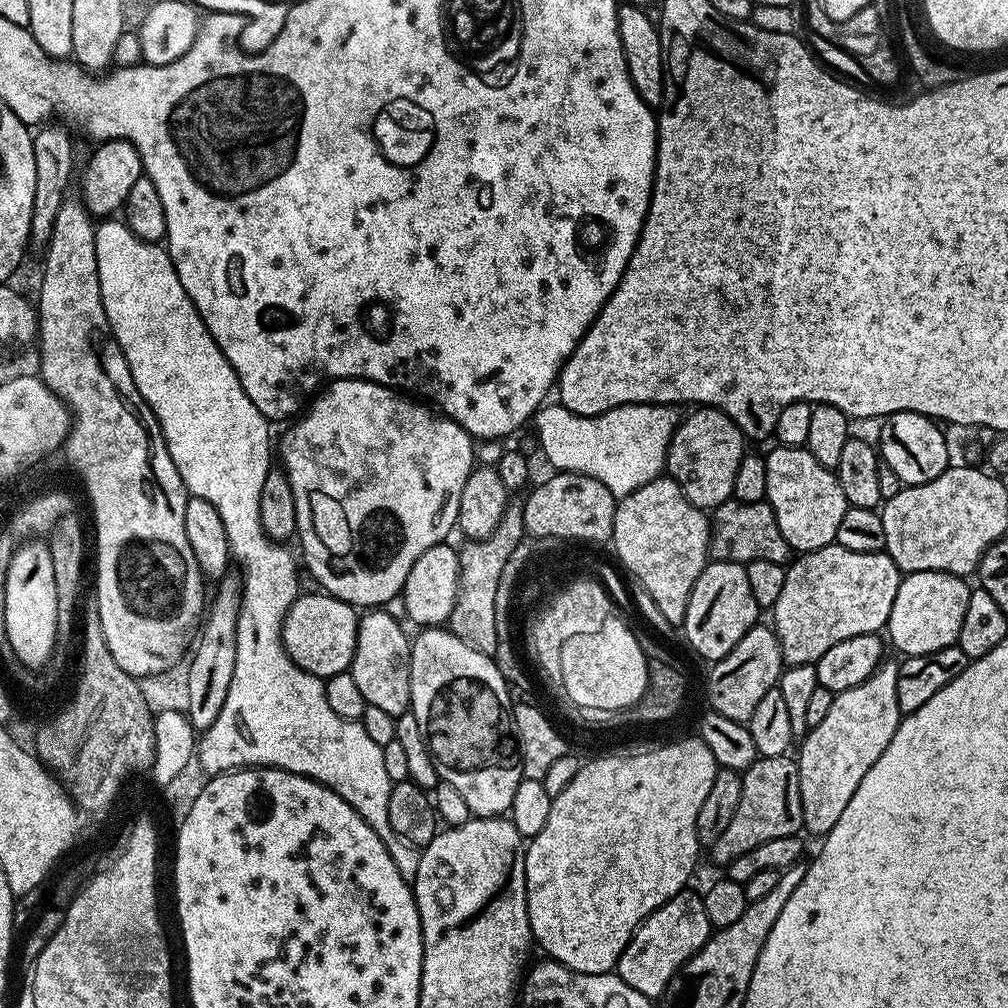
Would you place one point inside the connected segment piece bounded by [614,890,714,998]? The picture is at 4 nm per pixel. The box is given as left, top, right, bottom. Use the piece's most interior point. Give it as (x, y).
(669, 936)

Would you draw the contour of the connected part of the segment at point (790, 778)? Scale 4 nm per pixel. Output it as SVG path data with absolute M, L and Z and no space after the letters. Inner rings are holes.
M788 754L760 756L749 768L744 769L740 777L742 798L738 798L738 810L734 810L734 818L730 818L726 830L722 830L720 837L710 846L714 863L727 866L734 862L734 858L750 854L754 846L762 846L762 842L795 836L803 829L798 763L790 757Z

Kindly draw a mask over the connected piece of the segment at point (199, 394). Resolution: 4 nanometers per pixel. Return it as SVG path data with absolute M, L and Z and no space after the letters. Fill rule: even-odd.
M104 218L99 221L96 230L96 253L106 318L130 366L134 386L138 386L138 394L142 394L156 415L170 450L170 458L189 496L206 498L206 502L218 510L228 545L232 547L231 559L244 567L234 674L221 713L199 737L201 766L208 774L257 766L281 768L325 784L364 819L366 826L370 826L378 838L382 838L386 850L390 850L390 858L394 858L394 866L398 866L398 874L409 882L415 880L421 849L390 826L387 802L394 782L390 774L386 774L386 766L382 763L382 748L370 739L370 734L366 734L359 720L343 720L334 714L333 708L326 703L324 680L298 667L284 649L284 619L288 607L301 595L302 588L296 577L297 557L295 560L291 550L286 548L288 546L271 540L264 533L258 510L262 482L266 482L266 474L274 460L274 440L268 437L270 422L260 413L258 406L246 398L246 390L242 390L242 382L238 382L234 366L226 362L226 354L222 354L210 330L206 330L206 322L202 322L182 282L178 282L178 270L174 270L174 262L163 243L151 244L138 238L123 219Z

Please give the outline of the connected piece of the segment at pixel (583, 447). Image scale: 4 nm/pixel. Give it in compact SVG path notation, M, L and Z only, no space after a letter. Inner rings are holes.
M559 402L545 403L534 417L536 436L544 456L553 464L553 469L562 472L581 472L606 486L613 496L629 496L634 490L646 486L665 471L668 462L668 447L674 438L682 416L670 404L623 404L606 410L597 416L579 416L566 410Z

